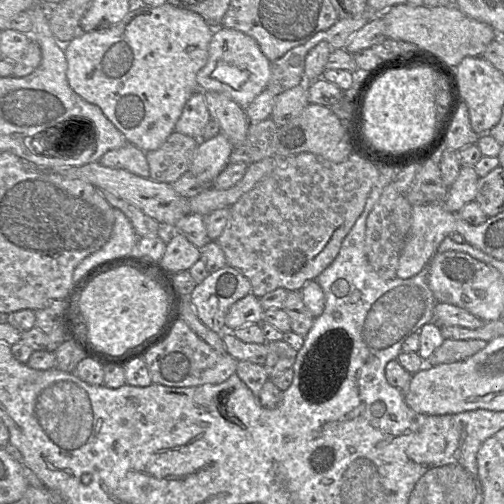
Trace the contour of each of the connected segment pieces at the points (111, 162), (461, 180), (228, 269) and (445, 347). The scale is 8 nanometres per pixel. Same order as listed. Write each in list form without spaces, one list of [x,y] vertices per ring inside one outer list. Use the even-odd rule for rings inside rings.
[[[129,143],[106,152],[98,162],[102,166],[123,169],[143,178],[148,178],[150,174],[146,152]]]
[[[462,165],[454,183],[449,187],[444,207],[457,213],[467,203],[475,200],[478,175],[474,166]]]
[[[227,265],[208,273],[189,299],[199,319],[211,330],[222,333],[230,306],[251,292],[251,283],[237,269]]]
[[[445,339],[424,361],[432,366],[465,360],[482,350],[487,342],[481,339],[453,340]]]

